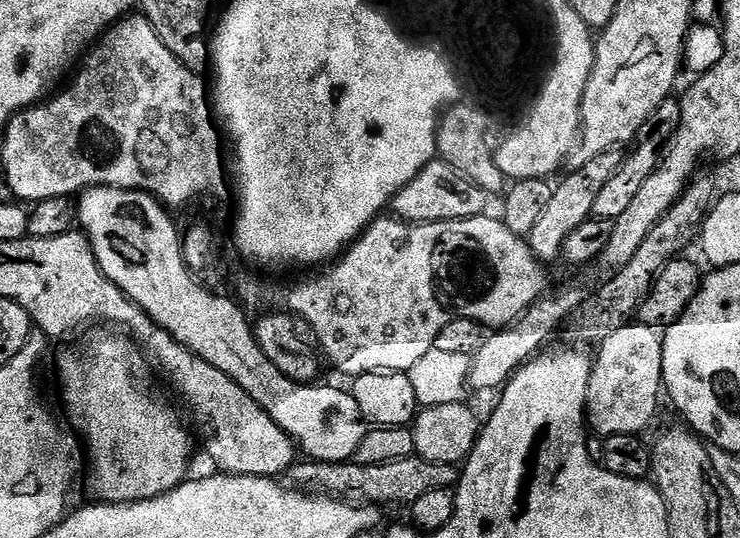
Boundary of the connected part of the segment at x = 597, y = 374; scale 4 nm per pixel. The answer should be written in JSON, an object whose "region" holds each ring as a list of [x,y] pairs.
{"region":[[[630,322],[626,326],[622,326],[622,330],[614,330],[614,334],[610,334],[610,338],[606,338],[595,353],[592,361],[592,377],[590,378],[590,386],[588,387],[588,406],[586,409],[586,424],[589,429],[597,436],[613,436],[614,434],[630,434],[635,436],[643,433],[643,428],[648,428],[652,424],[652,419],[656,416],[656,411],[660,408],[660,396],[662,400],[662,389],[664,387],[664,371],[662,370],[662,354],[664,353],[664,337],[661,329],[650,326],[649,324],[641,324],[639,322]]]}

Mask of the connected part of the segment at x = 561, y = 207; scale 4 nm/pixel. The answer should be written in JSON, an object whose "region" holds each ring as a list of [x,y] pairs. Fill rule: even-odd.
{"region":[[[609,150],[597,156],[588,156],[585,164],[577,172],[570,173],[560,185],[557,183],[553,187],[546,211],[542,213],[542,218],[538,218],[534,230],[530,230],[526,238],[530,250],[541,262],[556,259],[559,261],[567,236],[574,233],[578,226],[582,226],[582,222],[586,222],[592,216],[594,198],[598,198],[602,186],[606,186],[606,182],[610,182],[610,178],[620,169],[622,156],[618,153],[619,151]]]}

